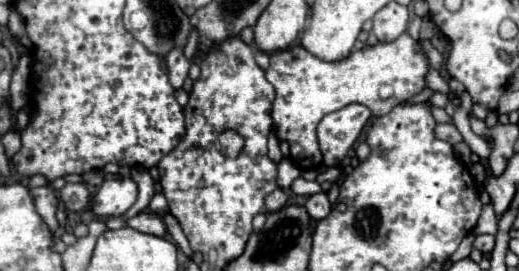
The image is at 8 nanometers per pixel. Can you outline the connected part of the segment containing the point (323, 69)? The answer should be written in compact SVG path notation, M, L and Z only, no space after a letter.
M403 32L395 42L355 50L341 62L323 62L309 54L303 46L273 52L269 58L271 64L265 70L265 76L277 92L271 112L275 136L277 140L285 140L289 144L291 162L301 170L321 166L315 128L325 114L357 102L367 106L373 116L385 116L397 104L409 100L425 88L425 74L429 70L425 52L407 32Z

